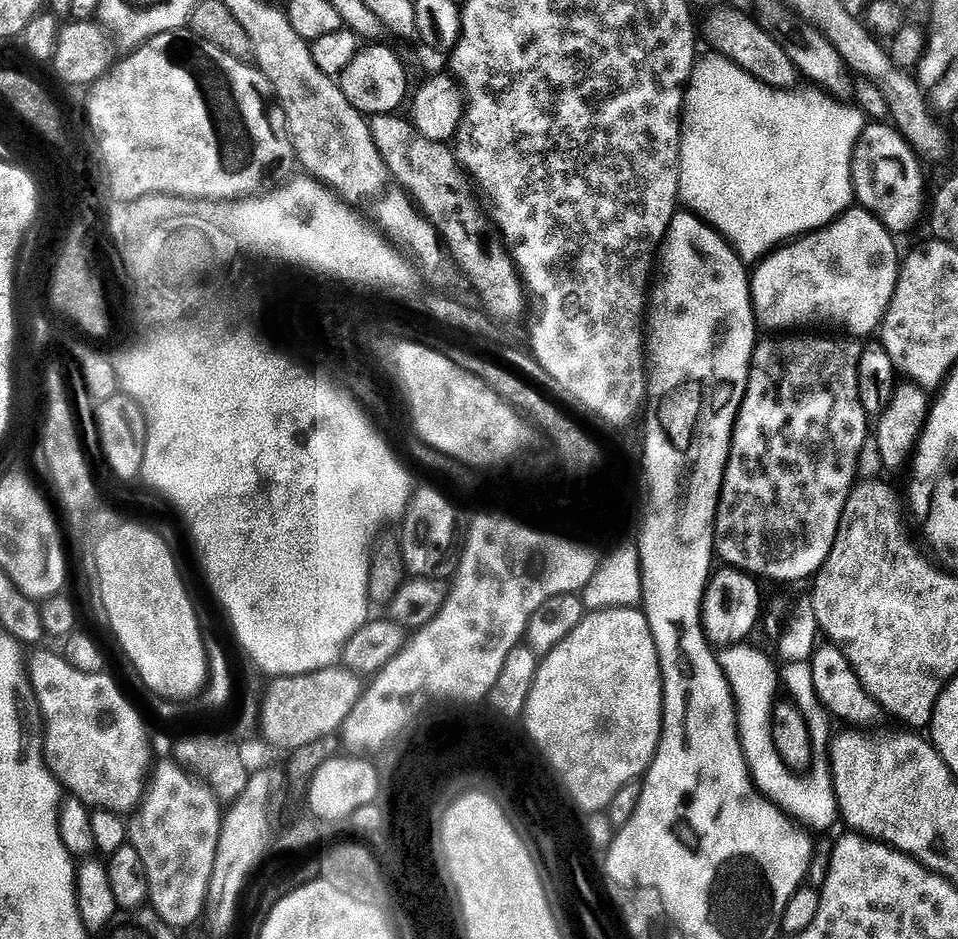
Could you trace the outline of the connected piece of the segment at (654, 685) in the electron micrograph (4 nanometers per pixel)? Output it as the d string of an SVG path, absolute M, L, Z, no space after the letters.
M639 607L604 609L601 612L587 613L580 625L564 641L554 646L548 656L539 661L533 684L536 688L535 692L532 692L531 709L528 712L531 731L544 742L544 748L548 748L552 756L556 756L556 764L560 764L560 768L568 772L568 780L572 780L572 788L576 788L580 804L588 804L588 808L609 806L623 787L647 773L660 745L660 732L664 729L664 676L660 672L660 655L656 649L654 634Z

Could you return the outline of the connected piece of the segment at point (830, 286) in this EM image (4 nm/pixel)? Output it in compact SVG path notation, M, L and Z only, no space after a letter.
M853 206L847 212L841 214L838 219L826 225L824 228L817 228L814 232L809 232L806 236L801 236L771 252L755 265L754 271L750 276L752 286L752 312L756 316L756 323L761 329L773 328L773 333L780 334L783 328L820 328L825 324L828 328L845 328L847 335L852 338L861 338L868 336L879 329L880 323L884 320L886 310L892 301L892 295L896 293L896 282L900 278L900 269L902 267L901 257L896 257L896 244L893 233L889 232L888 227L874 218L865 208Z

